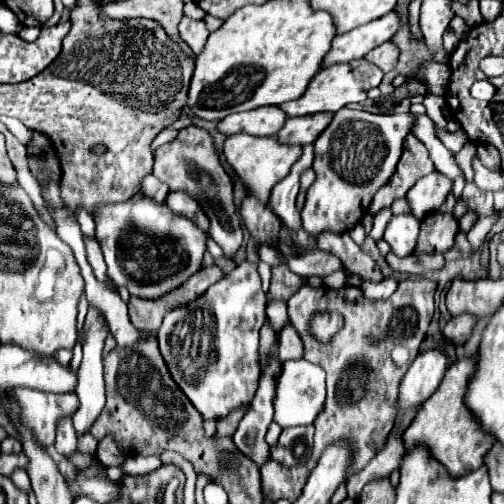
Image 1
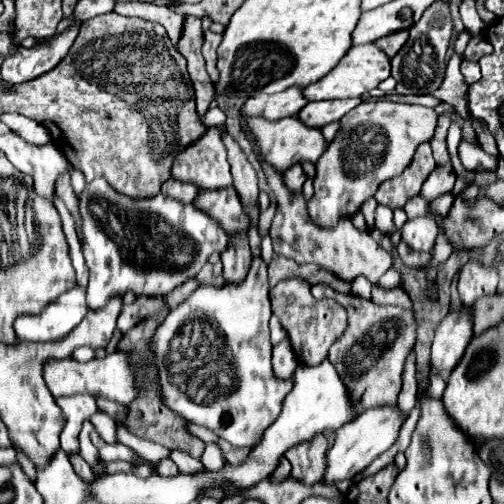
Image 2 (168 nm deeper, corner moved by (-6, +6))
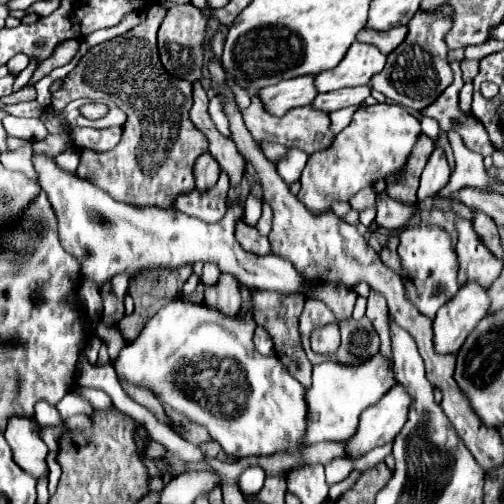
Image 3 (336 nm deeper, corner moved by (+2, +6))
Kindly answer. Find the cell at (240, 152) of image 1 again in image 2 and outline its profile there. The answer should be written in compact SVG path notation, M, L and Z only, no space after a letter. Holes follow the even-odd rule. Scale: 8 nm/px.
M252 117L248 119L248 129L254 137L254 145L262 157L264 163L268 163L276 173L284 173L288 167L302 163L302 161L316 161L316 157L320 157L326 149L326 141L320 133L320 129L312 129L306 127L298 121L298 117L286 117L280 121L266 121L262 117Z

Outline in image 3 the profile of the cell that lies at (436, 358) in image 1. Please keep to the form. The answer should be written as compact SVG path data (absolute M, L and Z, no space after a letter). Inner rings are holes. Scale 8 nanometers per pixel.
M474 281L462 285L460 291L448 301L434 319L436 353L456 353L466 337L476 329L480 319L488 315L488 295L482 285Z

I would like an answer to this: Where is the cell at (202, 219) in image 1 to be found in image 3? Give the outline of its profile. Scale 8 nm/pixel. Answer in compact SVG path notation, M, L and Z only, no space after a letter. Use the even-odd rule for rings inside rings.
M238 221L238 225L236 225L236 239L242 245L242 249L248 253L254 253L254 255L270 255L272 253L268 237L260 237L260 233L254 227L248 227L242 221Z

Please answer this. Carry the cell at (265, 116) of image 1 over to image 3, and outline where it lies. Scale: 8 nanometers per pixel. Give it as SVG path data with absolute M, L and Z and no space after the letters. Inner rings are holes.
M294 77L260 89L260 99L272 115L284 115L288 109L310 105L316 95L314 77Z

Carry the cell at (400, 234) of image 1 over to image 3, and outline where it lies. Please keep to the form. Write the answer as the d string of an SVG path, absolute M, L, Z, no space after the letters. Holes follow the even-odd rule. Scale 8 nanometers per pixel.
M438 225L408 227L400 233L398 257L402 265L402 277L406 279L404 289L408 293L408 301L412 301L412 305L416 305L416 309L424 313L428 319L434 319L436 311L460 289L456 281L460 265L450 233L446 233Z

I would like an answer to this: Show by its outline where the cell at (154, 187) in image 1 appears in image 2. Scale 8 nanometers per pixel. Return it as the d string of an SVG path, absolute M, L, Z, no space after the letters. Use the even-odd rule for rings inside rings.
M168 179L164 181L162 185L162 193L168 195L168 197L174 197L182 203L192 203L196 193L198 193L198 187L194 183L184 183L184 181L176 181L176 179Z

